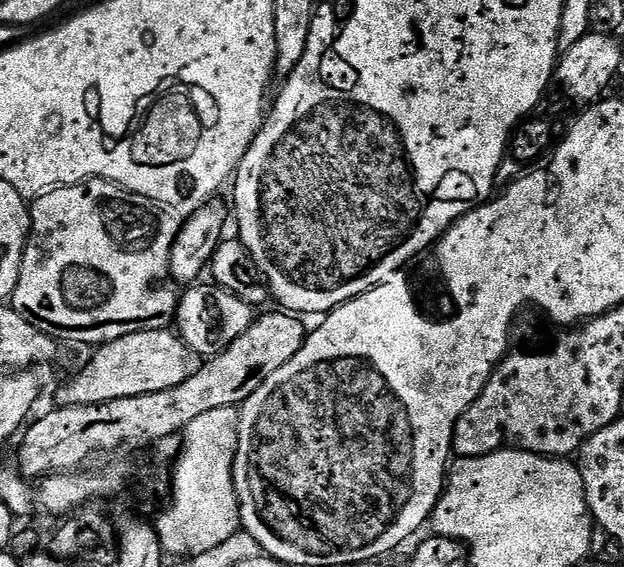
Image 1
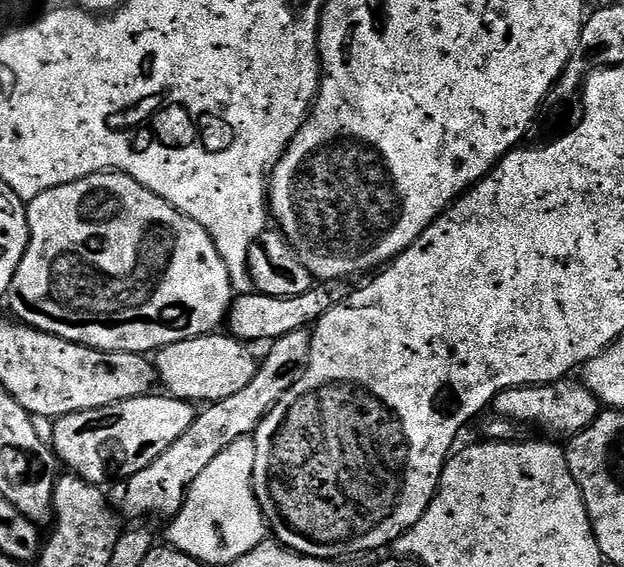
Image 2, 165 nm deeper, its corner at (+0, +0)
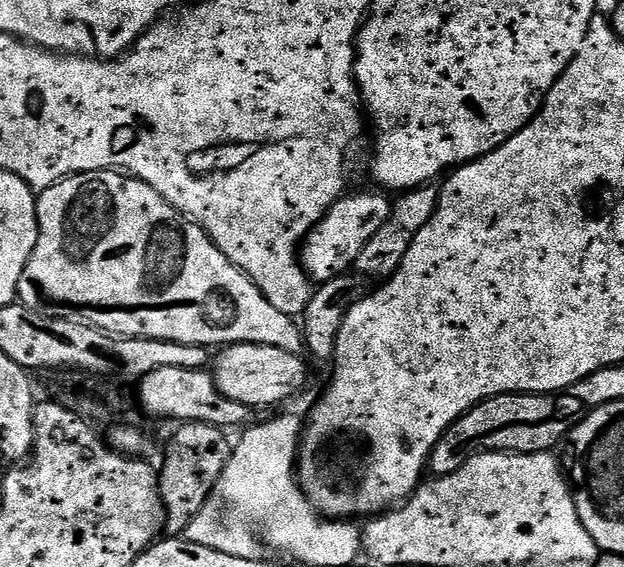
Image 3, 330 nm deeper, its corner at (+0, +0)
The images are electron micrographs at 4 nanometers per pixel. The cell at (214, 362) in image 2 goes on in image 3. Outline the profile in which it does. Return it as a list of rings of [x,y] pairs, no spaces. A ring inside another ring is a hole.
[[[230,344],[221,352],[224,353],[214,360],[216,385],[222,394],[253,410],[268,408],[271,404],[280,404],[290,399],[295,392],[303,390],[308,380],[308,368],[303,364],[303,359],[274,346]]]

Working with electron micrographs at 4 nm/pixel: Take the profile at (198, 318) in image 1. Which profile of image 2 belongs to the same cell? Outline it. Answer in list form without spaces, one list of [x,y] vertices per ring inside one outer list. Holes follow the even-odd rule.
[[[331,280],[317,283],[306,294],[278,298],[259,294],[240,294],[233,299],[232,309],[228,312],[226,328],[241,342],[264,340],[271,342],[290,334],[294,330],[308,330],[321,320],[326,313],[334,310],[354,290],[351,283],[343,280]]]

